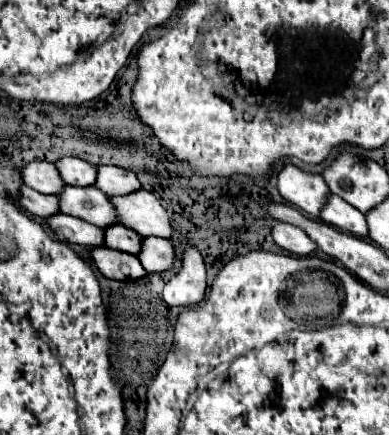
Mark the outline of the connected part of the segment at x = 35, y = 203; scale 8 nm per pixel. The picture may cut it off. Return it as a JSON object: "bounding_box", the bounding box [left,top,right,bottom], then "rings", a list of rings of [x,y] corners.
{"bounding_box":[17,185,59,219],"rings":[[[21,185],[17,205],[23,211],[27,211],[29,215],[37,217],[37,219],[45,219],[45,217],[49,217],[49,215],[59,211],[55,195],[43,195],[43,193],[27,187],[27,185]]]}

